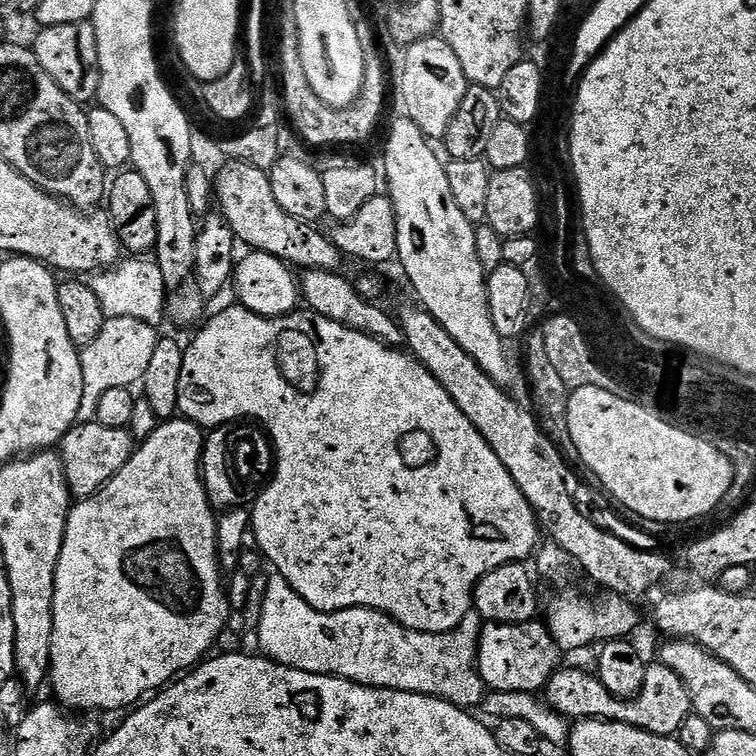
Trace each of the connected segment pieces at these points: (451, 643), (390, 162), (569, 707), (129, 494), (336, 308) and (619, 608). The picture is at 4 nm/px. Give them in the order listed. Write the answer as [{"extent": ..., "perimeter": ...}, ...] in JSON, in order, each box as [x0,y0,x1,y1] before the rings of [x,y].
[{"extent":[255,574,486,710],"perimeter":[[[278,574],[268,576],[268,585],[260,600],[260,616],[255,621],[259,651],[277,665],[323,676],[341,676],[367,688],[389,688],[399,692],[413,692],[423,696],[437,696],[465,710],[483,705],[486,689],[476,669],[476,651],[480,641],[482,621],[475,610],[469,610],[452,632],[419,632],[402,626],[397,620],[372,608],[344,608],[340,612],[319,612],[310,606]]]},{"extent":[382,114,501,342],"perimeter":[[[400,114],[388,132],[388,141],[384,144],[384,168],[382,176],[386,181],[386,195],[392,200],[396,212],[396,256],[398,263],[404,267],[412,288],[416,291],[419,303],[450,334],[450,338],[461,342],[468,340],[501,339],[494,322],[490,318],[488,305],[488,277],[478,262],[478,249],[474,247],[476,229],[466,220],[466,215],[458,208],[454,195],[450,192],[445,161],[436,157],[433,145],[427,136],[414,126],[409,116]]]},{"extent":[542,662,693,737],"perimeter":[[[659,662],[649,663],[644,669],[644,681],[640,694],[630,700],[623,700],[610,694],[610,690],[602,686],[600,677],[591,671],[588,672],[583,672],[580,668],[567,668],[567,666],[557,668],[555,674],[548,679],[547,686],[542,690],[543,699],[548,707],[572,722],[613,720],[641,728],[650,734],[670,737],[675,737],[683,723],[693,715],[692,699],[688,688],[682,682],[682,678],[678,678],[678,674],[670,670],[670,666]]]},{"extent":[50,419,229,714],"perimeter":[[[165,419],[154,430],[154,434],[147,436],[133,451],[130,462],[126,462],[126,466],[122,466],[122,470],[118,470],[118,474],[114,474],[110,482],[106,482],[100,491],[89,496],[87,500],[79,501],[69,511],[66,534],[62,542],[62,554],[58,554],[58,566],[54,574],[54,602],[52,603],[54,634],[50,638],[50,662],[52,663],[50,688],[52,684],[52,692],[56,695],[53,696],[55,703],[61,708],[71,710],[76,714],[116,712],[119,708],[131,709],[149,694],[163,689],[181,674],[197,667],[213,651],[220,632],[229,627],[228,596],[224,593],[224,580],[220,577],[222,557],[220,547],[216,545],[218,516],[208,500],[200,467],[204,438],[205,433],[200,425],[193,424],[190,420]]]},{"extent":[298,269,404,349],"perimeter":[[[307,269],[298,280],[303,303],[322,318],[330,318],[350,330],[358,330],[378,342],[387,344],[390,348],[399,349],[404,344],[404,331],[400,329],[399,319],[393,313],[391,316],[386,309],[379,308],[379,303],[367,300],[358,292],[351,279],[348,281],[340,275],[339,271]]]},{"extent":[546,592,636,653],"perimeter":[[[564,592],[556,596],[548,604],[548,620],[546,627],[561,653],[576,652],[579,648],[588,648],[591,644],[631,637],[636,628],[635,603],[615,594],[609,600],[587,600],[584,596],[575,596],[572,592]]]}]

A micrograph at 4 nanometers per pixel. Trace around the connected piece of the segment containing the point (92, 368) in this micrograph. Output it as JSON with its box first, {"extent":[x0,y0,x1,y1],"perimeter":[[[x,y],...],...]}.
{"extent":[79,317,160,423],"perimeter":[[[109,317],[98,338],[81,351],[83,394],[79,406],[79,423],[93,423],[96,419],[98,401],[107,390],[137,385],[150,364],[154,346],[160,339],[157,329],[136,318]]]}

